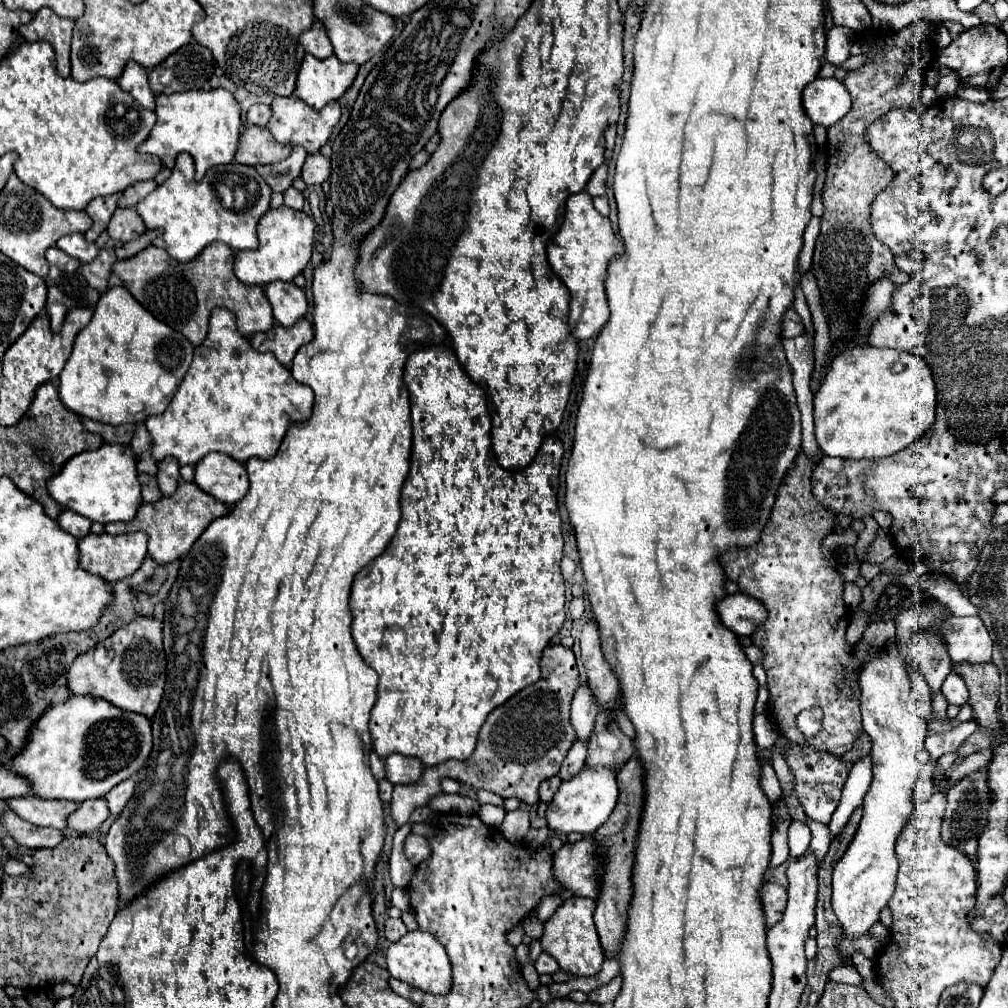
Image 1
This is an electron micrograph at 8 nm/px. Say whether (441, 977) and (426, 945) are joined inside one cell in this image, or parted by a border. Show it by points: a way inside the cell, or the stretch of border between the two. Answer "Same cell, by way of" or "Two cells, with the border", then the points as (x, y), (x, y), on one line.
Same cell, by way of (444, 973), (435, 954)

